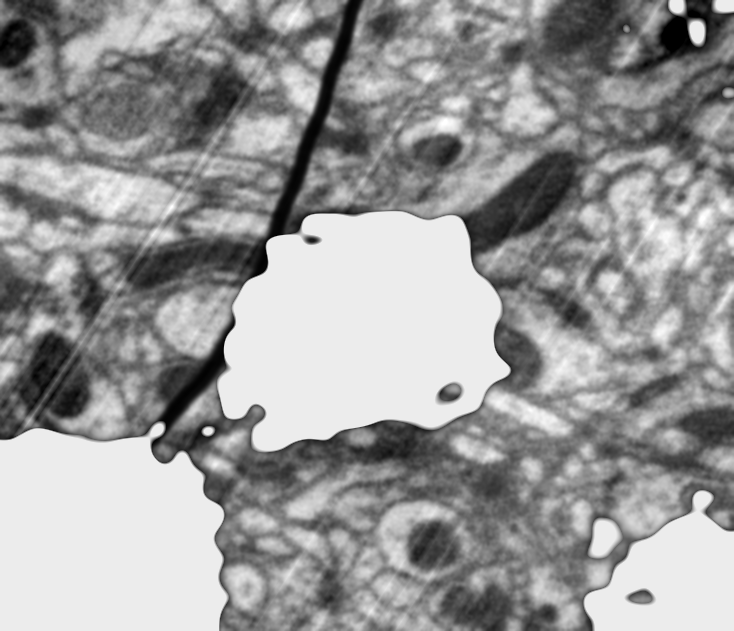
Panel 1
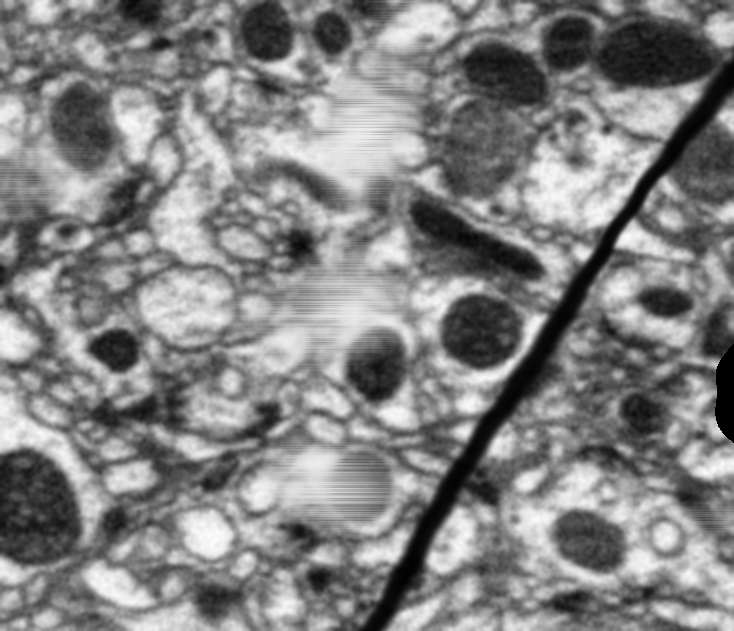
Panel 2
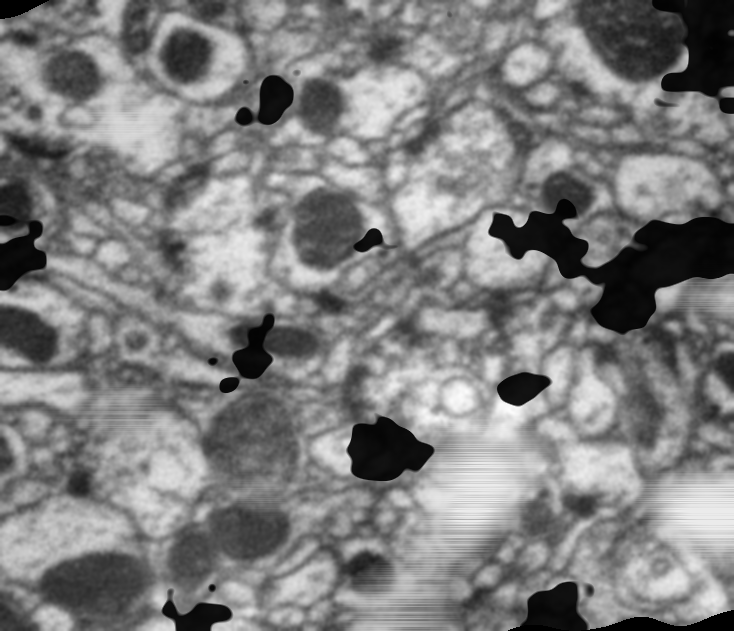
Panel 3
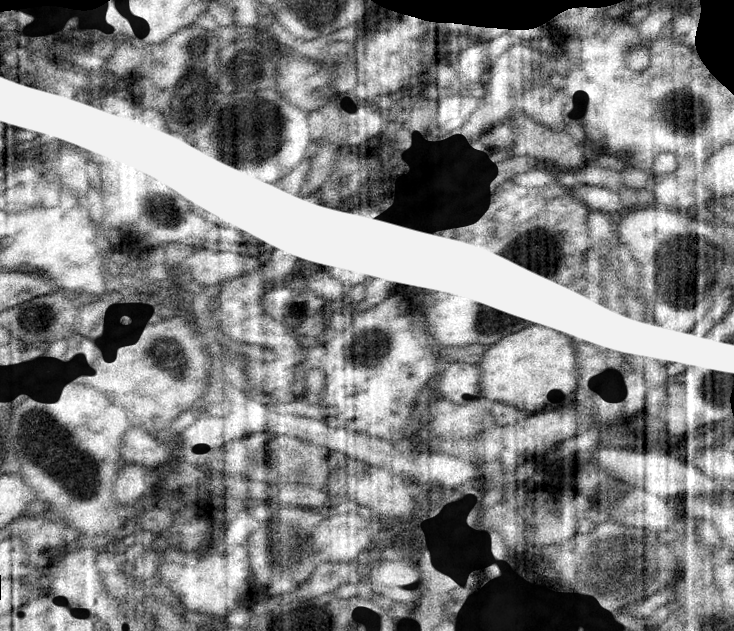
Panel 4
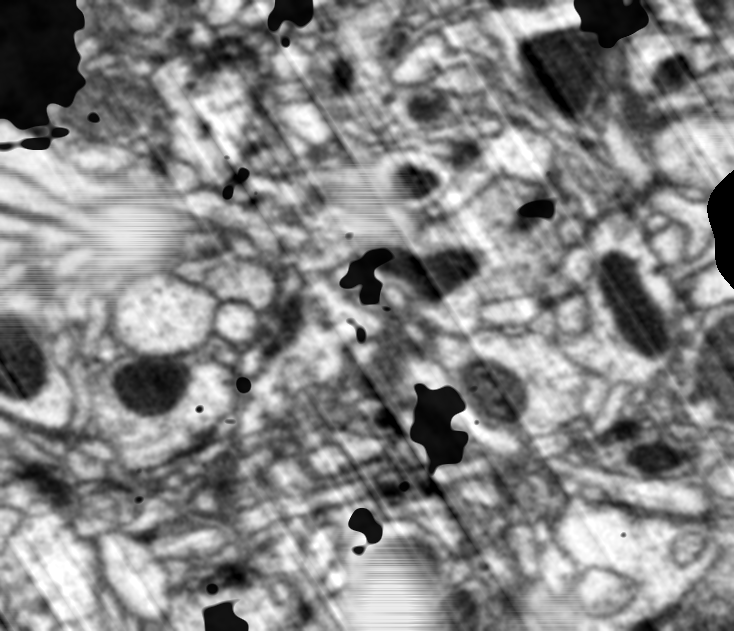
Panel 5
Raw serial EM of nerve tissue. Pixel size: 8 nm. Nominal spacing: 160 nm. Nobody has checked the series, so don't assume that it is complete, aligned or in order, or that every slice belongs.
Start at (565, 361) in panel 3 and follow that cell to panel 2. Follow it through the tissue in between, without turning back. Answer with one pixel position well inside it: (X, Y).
(165, 162)

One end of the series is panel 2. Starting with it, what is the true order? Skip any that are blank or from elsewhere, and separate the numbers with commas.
2, 3, 4, 5, 1

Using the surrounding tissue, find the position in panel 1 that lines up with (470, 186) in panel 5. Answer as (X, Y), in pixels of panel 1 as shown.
(480, 156)

